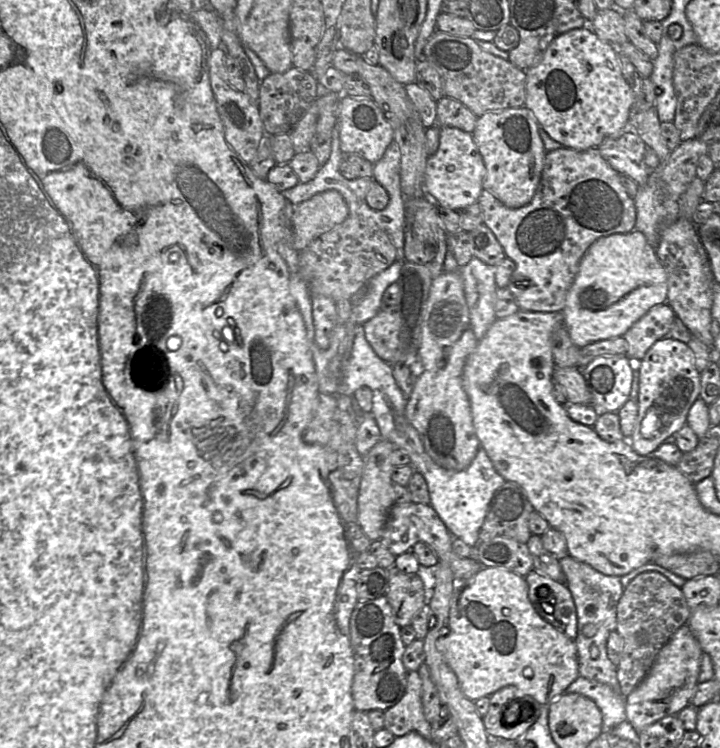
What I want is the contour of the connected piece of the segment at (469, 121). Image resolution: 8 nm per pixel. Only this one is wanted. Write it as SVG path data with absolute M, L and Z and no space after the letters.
M444 96L437 102L438 126L456 127L472 133L478 117L456 99Z

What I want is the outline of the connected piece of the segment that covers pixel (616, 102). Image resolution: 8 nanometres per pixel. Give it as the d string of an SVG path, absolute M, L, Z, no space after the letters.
M589 25L560 34L548 46L540 62L526 71L524 106L532 111L546 133L564 148L598 148L605 139L615 137L629 127L634 105L634 93L622 74L618 57L619 49L601 40Z

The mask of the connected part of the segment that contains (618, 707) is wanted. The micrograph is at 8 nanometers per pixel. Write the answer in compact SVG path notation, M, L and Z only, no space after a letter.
M579 675L566 692L581 694L595 702L602 714L603 732L611 732L615 726L627 720L625 698L606 684Z

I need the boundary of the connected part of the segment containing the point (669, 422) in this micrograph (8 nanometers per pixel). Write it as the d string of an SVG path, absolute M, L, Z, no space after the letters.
M673 338L656 341L640 362L638 415L634 431L628 439L641 455L652 454L666 439L687 425L687 415L700 397L701 373L697 370L693 351L688 344Z

